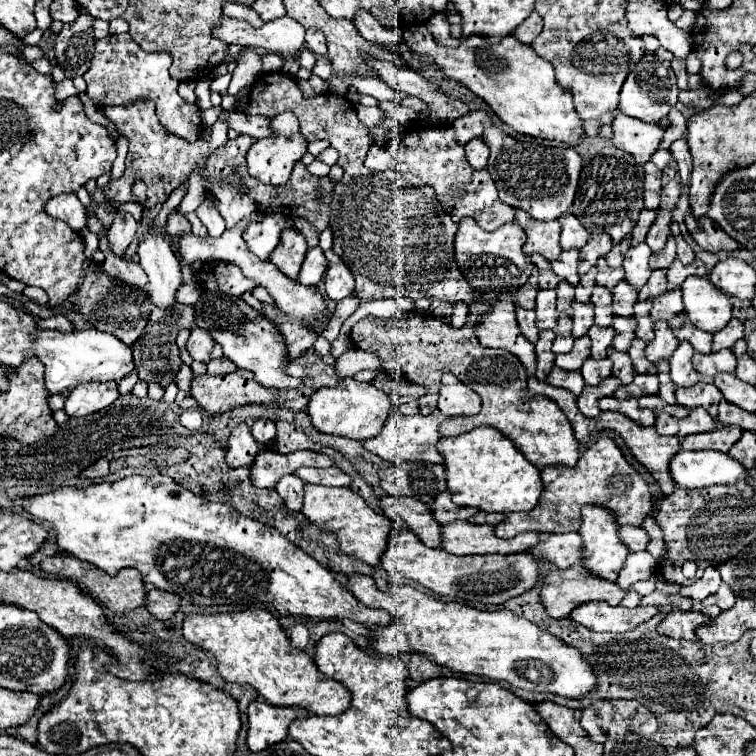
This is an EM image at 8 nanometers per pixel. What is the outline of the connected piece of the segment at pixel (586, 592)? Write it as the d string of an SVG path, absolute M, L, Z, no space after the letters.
M574 564L566 570L552 568L552 570L542 574L540 600L542 600L546 614L550 618L566 618L570 614L570 610L574 610L580 604L592 602L592 600L602 600L602 602L610 602L610 606L618 606L622 602L624 594L626 594L626 590L618 588L612 582L606 582L606 580L600 580L600 578L590 578L590 574L586 574L586 570L582 570L580 564Z

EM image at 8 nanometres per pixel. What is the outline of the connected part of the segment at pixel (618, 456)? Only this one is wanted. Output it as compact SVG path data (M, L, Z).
M600 438L592 444L578 460L574 468L566 466L546 466L542 470L544 490L540 494L538 506L530 512L508 514L496 528L498 538L514 538L522 532L576 532L580 526L580 508L586 504L604 506L616 514L616 524L620 526L640 526L642 520L652 510L652 496L644 478L626 462L620 448L610 438Z

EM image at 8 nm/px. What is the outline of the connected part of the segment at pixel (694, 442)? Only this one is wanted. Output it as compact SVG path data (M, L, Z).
M720 426L714 432L706 434L692 434L690 438L682 438L682 448L684 450L718 450L718 452L728 452L732 444L740 440L742 432L734 430L732 426Z

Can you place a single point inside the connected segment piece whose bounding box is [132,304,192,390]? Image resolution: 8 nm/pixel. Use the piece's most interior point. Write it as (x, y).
(157, 358)

